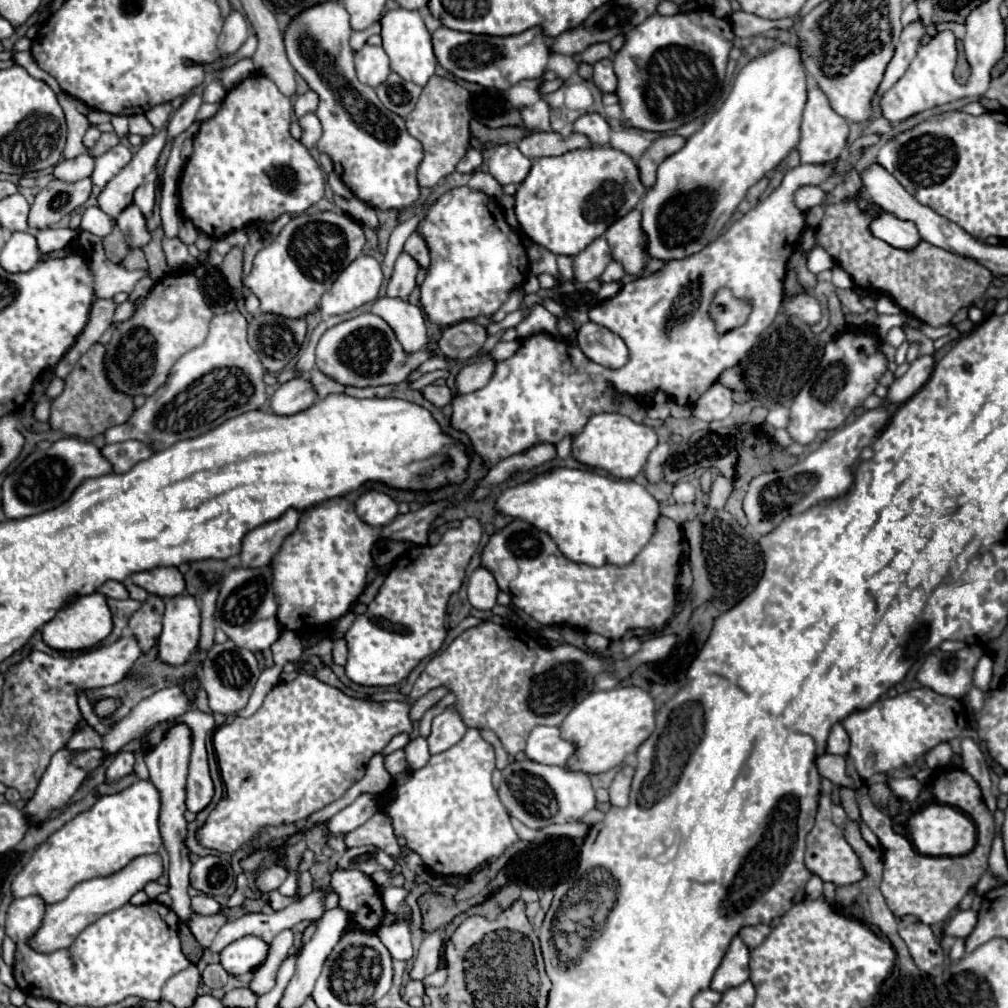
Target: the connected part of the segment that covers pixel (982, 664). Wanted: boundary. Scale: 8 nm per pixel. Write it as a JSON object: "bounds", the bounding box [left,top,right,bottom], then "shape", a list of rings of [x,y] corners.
{"bounds":[973,656,993,688],"shape":[[[981,656],[977,668],[975,668],[975,674],[973,674],[973,684],[977,688],[987,688],[989,686],[989,680],[991,680],[991,674],[993,674],[993,658],[991,656]]]}

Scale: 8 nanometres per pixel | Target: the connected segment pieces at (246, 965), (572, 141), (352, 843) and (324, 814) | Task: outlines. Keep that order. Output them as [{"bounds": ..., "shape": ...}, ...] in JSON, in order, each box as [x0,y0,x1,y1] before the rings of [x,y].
[{"bounds":[219,936,267,976],"shape":[[[245,936],[241,940],[235,940],[233,944],[225,946],[219,952],[219,964],[231,974],[231,976],[241,976],[251,970],[255,970],[267,954],[267,944],[261,938],[255,936]]]},{"bounds":[519,132,593,160],"shape":[[[533,132],[519,142],[519,150],[531,160],[543,156],[559,156],[577,148],[591,148],[591,146],[593,144],[589,142],[589,138],[577,132],[571,132],[567,136],[559,132]]]},{"bounds":[344,812,401,856],"shape":[[[383,812],[373,814],[363,826],[345,835],[344,843],[347,848],[359,847],[365,844],[377,846],[389,856],[399,856],[401,848],[397,844],[397,838],[393,836],[393,828],[389,824],[389,818]]]},{"bounds":[305,754,391,828],"shape":[[[375,754],[375,756],[371,758],[369,766],[367,766],[365,776],[363,776],[357,784],[353,784],[353,788],[349,788],[349,792],[345,792],[345,796],[343,796],[341,800],[329,804],[329,808],[323,808],[321,812],[315,812],[315,814],[307,820],[305,828],[311,828],[311,826],[315,826],[315,824],[319,824],[319,822],[325,822],[329,816],[337,814],[341,808],[349,806],[359,794],[365,794],[365,792],[381,794],[381,792],[385,792],[389,784],[391,784],[391,774],[389,774],[389,772],[385,770],[385,766],[383,766],[383,754]]]}]

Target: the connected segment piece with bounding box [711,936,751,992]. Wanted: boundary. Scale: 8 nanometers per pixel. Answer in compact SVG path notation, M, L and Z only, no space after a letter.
M735 936L733 942L729 944L729 950L721 966L717 968L711 980L711 988L717 992L725 992L729 988L743 984L749 978L749 960L751 960L749 948L743 944L739 936Z

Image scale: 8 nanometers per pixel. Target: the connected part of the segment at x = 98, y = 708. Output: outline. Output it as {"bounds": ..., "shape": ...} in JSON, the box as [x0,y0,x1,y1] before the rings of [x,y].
{"bounds":[93,698,121,720],"shape":[[[103,698],[103,700],[93,704],[93,712],[95,712],[95,716],[105,720],[105,718],[111,718],[119,710],[119,706],[121,706],[121,700],[117,700],[117,698]]]}

